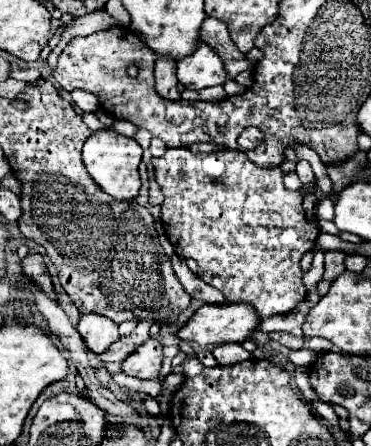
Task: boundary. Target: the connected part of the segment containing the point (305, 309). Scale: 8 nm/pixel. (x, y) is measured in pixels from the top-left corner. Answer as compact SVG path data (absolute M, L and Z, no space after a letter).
M301 301L289 315L275 315L275 317L269 317L269 319L261 319L259 323L259 331L261 333L273 333L273 331L287 331L287 333L293 333L297 337L303 337L303 331L301 331L301 325L305 321L309 313L309 301Z

